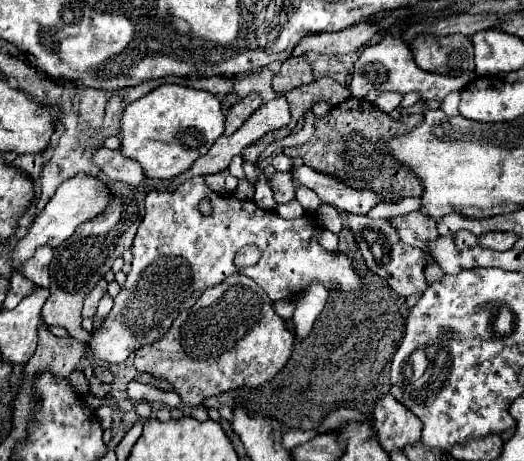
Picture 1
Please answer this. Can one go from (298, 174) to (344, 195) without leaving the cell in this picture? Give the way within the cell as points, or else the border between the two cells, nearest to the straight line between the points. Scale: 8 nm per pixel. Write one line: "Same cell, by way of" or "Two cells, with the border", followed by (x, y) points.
Same cell, by way of (345, 193)

